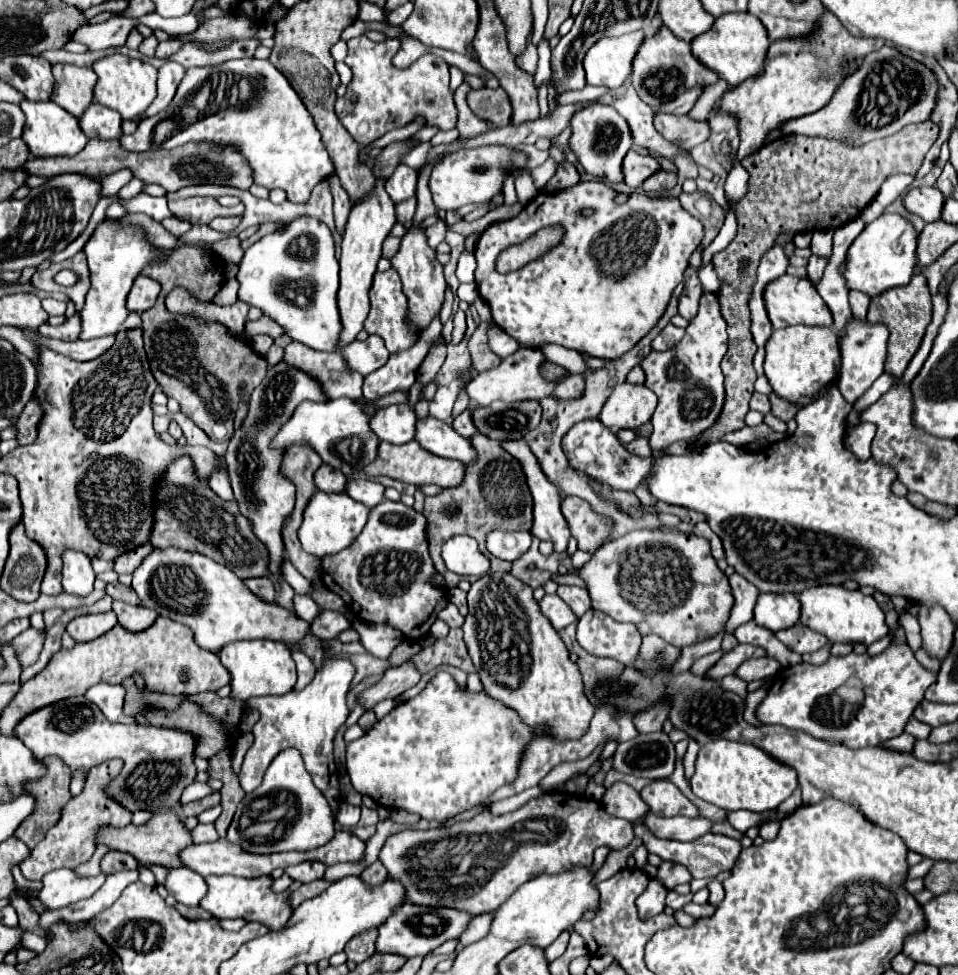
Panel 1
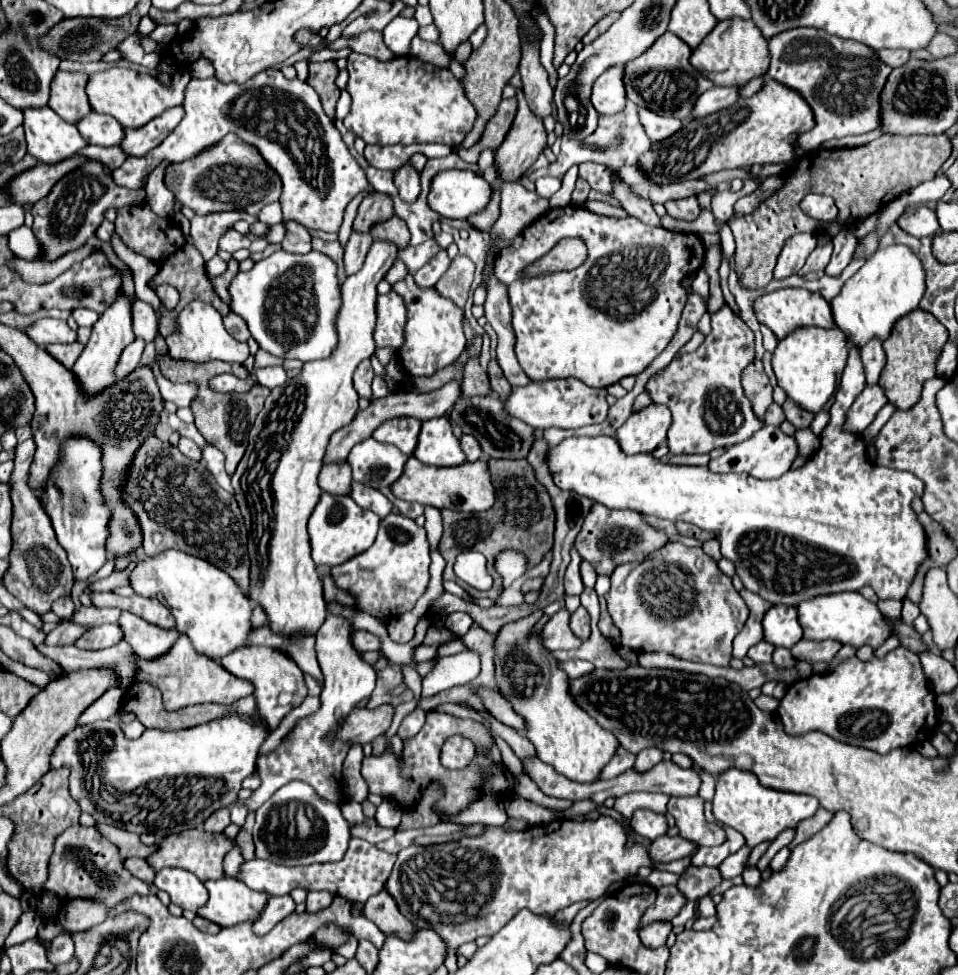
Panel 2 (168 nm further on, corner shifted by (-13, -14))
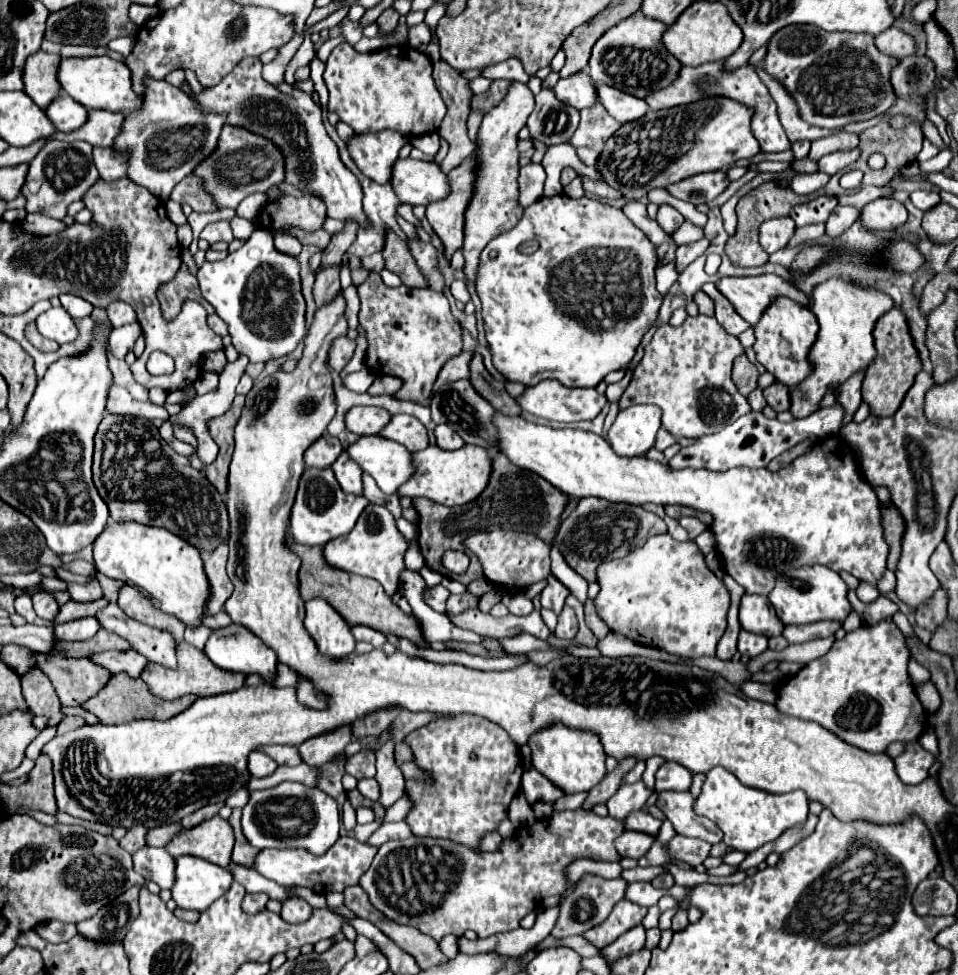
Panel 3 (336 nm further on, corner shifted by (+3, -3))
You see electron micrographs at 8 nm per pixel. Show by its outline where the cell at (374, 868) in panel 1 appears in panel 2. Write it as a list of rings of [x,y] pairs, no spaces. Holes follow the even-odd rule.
[[[382,890],[378,896],[372,896],[364,904],[364,916],[372,920],[384,934],[396,932],[400,938],[408,940],[412,936],[412,922],[404,918],[396,906],[396,900],[388,896],[388,890]]]

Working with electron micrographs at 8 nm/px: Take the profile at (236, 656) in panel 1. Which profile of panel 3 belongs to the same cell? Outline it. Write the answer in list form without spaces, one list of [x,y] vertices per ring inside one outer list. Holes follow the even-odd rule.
[[[230,623],[228,627],[222,627],[222,629],[214,629],[206,641],[206,647],[204,647],[204,653],[208,655],[208,659],[218,665],[218,667],[224,667],[228,671],[238,671],[238,673],[258,673],[264,677],[266,683],[270,683],[276,675],[276,653],[266,647],[252,631],[248,631],[244,625],[236,625],[236,623]]]

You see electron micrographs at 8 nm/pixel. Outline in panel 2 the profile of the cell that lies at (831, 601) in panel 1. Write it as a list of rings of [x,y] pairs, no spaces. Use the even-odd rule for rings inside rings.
[[[840,592],[832,596],[818,596],[818,598],[806,600],[798,606],[798,618],[800,618],[800,624],[804,626],[806,640],[836,640],[840,644],[850,644],[854,648],[868,644],[876,650],[892,634],[878,606],[862,598],[858,592]]]

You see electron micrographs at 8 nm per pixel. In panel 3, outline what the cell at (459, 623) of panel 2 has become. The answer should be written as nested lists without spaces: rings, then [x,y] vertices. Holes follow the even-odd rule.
[[[436,585],[436,587],[430,587],[426,593],[424,593],[424,601],[434,609],[434,611],[440,611],[444,613],[446,611],[446,599],[448,599],[450,591],[444,589],[442,585]]]

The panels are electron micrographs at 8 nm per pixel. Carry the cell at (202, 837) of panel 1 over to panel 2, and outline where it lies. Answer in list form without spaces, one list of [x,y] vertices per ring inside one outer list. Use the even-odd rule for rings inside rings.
[[[234,844],[234,848],[224,856],[224,874],[226,876],[236,876],[238,874],[238,866],[242,864],[242,854],[240,854],[240,848]]]

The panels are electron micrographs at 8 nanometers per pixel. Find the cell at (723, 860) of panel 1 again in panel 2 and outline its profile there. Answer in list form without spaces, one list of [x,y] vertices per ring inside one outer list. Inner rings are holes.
[[[688,866],[678,880],[680,892],[688,900],[698,900],[722,884],[722,874],[716,866]]]

